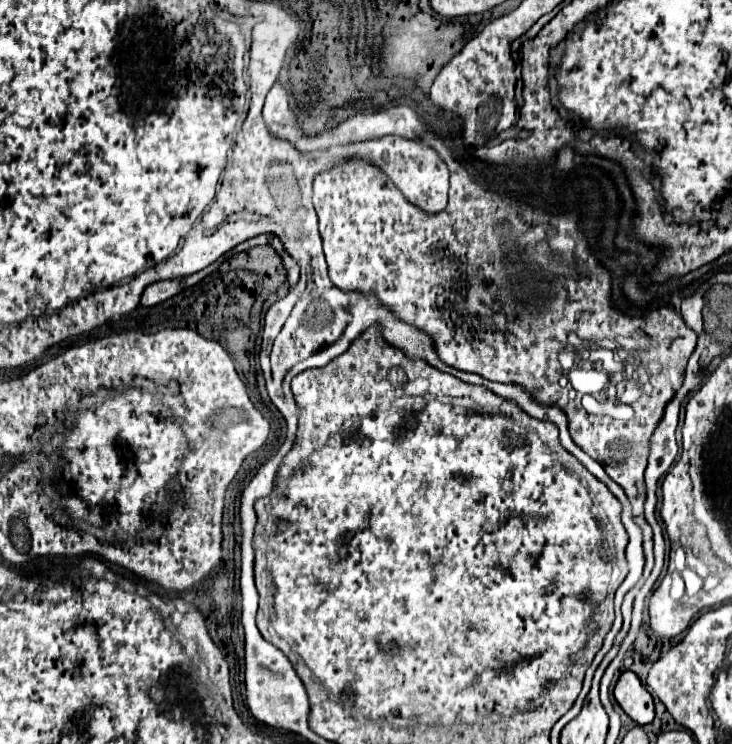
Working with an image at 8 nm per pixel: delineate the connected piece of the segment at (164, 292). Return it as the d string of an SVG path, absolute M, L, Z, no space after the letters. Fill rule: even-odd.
M164 280L164 282L156 282L156 284L150 284L142 298L140 298L140 304L142 306L154 306L154 304L160 304L172 296L176 296L180 290L184 288L184 282L182 280Z

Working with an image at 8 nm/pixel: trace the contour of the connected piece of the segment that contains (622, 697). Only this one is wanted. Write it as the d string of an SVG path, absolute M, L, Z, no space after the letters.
M628 670L620 676L614 688L614 698L636 724L644 726L654 720L654 700L634 672Z

